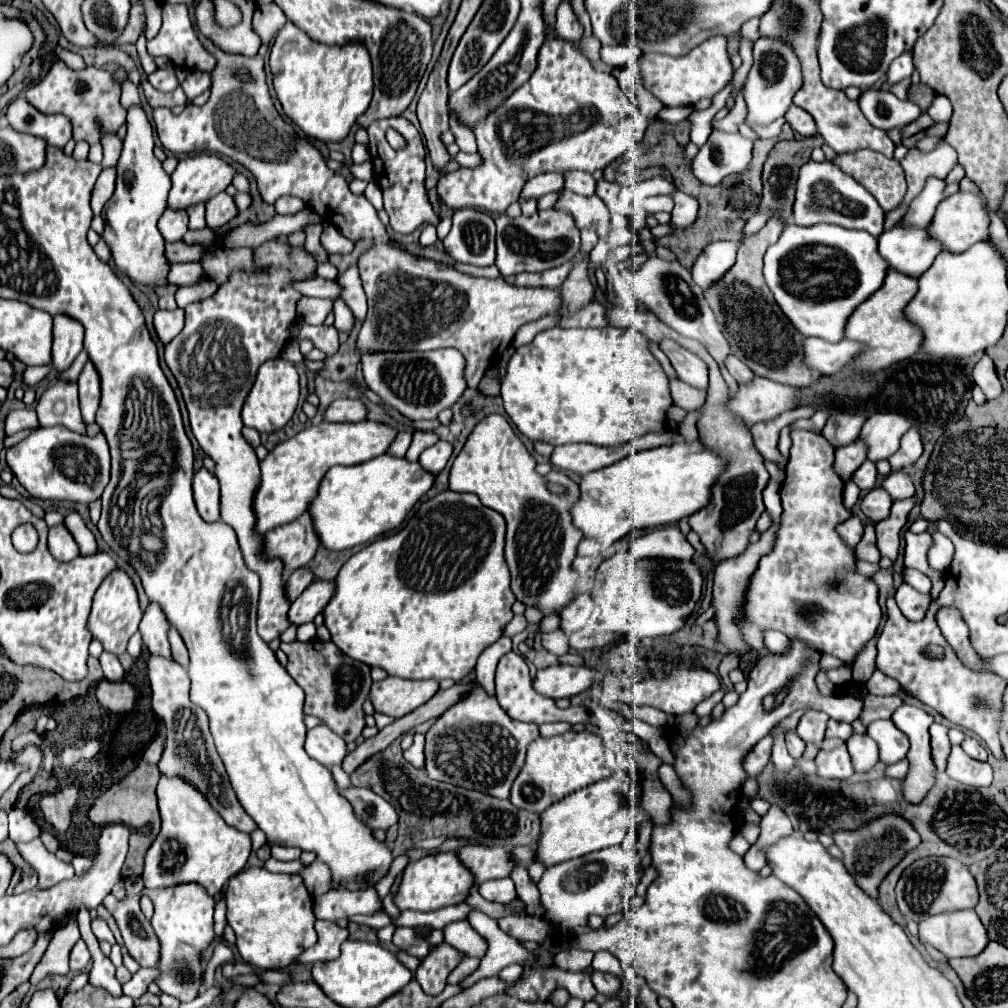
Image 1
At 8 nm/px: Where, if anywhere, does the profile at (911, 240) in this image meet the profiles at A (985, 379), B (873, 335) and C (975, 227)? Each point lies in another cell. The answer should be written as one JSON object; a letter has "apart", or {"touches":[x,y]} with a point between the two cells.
{"A":"apart","B":{"touches":[902,273]},"C":{"touches":[935,238]}}

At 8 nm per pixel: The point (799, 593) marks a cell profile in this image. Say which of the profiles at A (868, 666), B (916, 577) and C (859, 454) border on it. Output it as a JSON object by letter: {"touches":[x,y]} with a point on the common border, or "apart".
{"A":{"touches":[860,649]},"B":"apart","C":{"touches":[834,469]}}

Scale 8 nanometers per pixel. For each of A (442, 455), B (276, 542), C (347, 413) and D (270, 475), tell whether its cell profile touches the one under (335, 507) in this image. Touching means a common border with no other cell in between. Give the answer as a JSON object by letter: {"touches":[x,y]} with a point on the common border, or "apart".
{"A":{"touches":[425,468]},"B":{"touches":[315,528]},"C":"apart","D":{"touches":[341,465]}}

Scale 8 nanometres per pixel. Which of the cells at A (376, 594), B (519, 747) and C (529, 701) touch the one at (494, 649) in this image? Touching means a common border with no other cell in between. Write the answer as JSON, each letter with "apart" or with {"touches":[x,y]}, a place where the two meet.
{"A":{"touches":[484,649]},"B":{"touches":[484,689]},"C":{"touches":[495,671]}}

